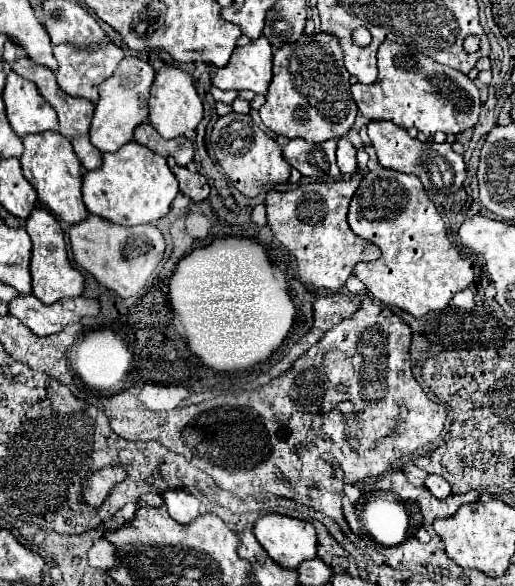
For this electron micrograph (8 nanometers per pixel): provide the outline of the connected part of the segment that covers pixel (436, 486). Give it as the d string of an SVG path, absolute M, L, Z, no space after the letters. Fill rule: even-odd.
M428 475L426 487L428 487L430 493L432 493L434 497L438 497L438 499L444 499L444 497L450 495L450 483L448 483L444 477L440 477L440 475Z

